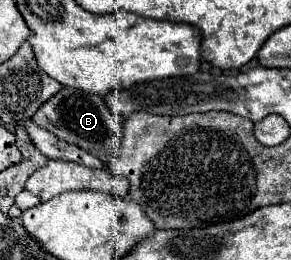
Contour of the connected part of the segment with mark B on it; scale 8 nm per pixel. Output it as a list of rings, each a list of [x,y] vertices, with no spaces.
[[[62,87],[60,93],[56,93],[52,99],[48,99],[38,109],[38,113],[34,113],[32,121],[36,121],[36,125],[44,127],[46,131],[54,133],[56,137],[66,139],[72,145],[78,145],[80,149],[84,149],[84,151],[100,157],[100,159],[116,157],[116,153],[120,149],[124,117],[112,115],[110,109],[104,103],[100,103],[98,95],[90,95],[84,91]]]

